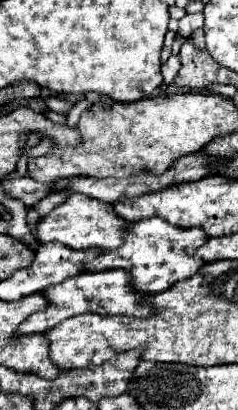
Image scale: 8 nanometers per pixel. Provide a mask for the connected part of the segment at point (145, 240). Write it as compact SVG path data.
M160 217L142 219L131 223L127 229L127 241L111 251L105 251L89 265L85 271L107 271L107 269L125 269L133 273L133 285L141 293L161 293L167 291L173 283L193 277L205 261L195 255L195 251L209 239L203 229L177 229Z

